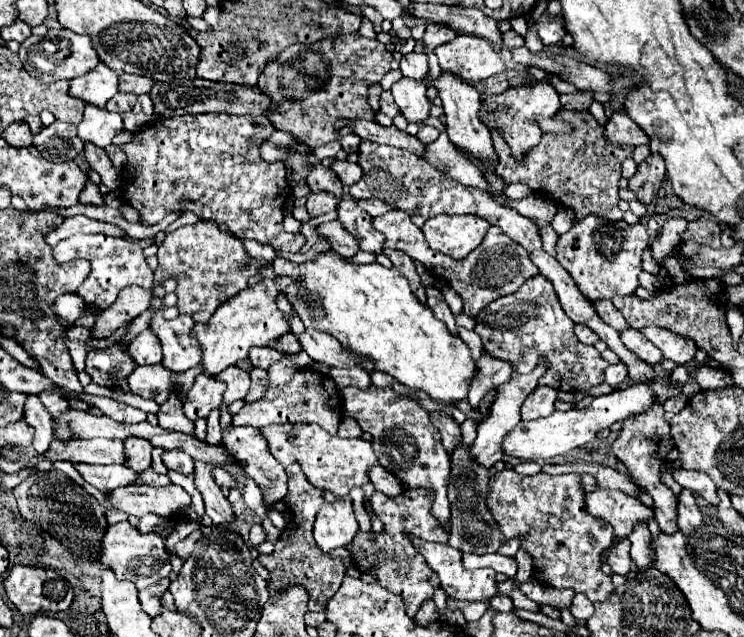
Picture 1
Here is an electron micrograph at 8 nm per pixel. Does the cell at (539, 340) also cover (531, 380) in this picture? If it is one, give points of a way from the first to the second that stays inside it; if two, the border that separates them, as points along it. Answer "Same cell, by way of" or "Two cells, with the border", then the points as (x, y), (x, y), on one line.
Two cells, with the border (520, 374), (530, 374), (536, 368), (537, 362), (544, 358), (547, 361), (548, 370), (544, 373), (543, 377), (540, 377), (539, 386)

